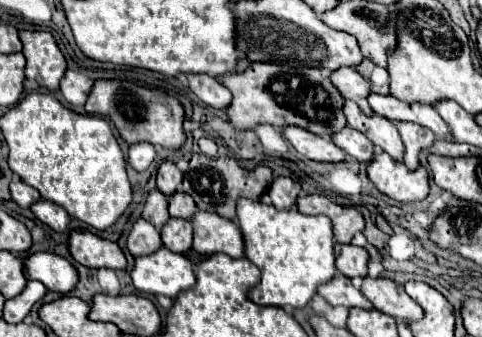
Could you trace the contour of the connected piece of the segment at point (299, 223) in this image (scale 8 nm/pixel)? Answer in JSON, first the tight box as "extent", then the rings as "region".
{"extent":[237,200,335,308],"region":[[[265,200],[237,202],[237,224],[245,242],[245,258],[261,270],[261,282],[249,290],[249,300],[261,306],[303,308],[317,286],[335,276],[333,226],[323,214],[305,216],[299,210],[277,210]]]}

